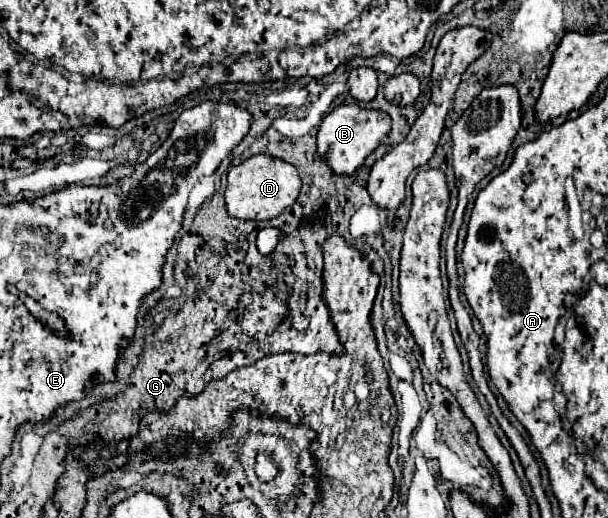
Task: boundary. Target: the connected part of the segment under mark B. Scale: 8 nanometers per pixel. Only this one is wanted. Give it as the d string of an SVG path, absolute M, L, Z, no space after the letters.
M358 104L336 106L324 116L318 128L318 154L328 162L336 174L354 174L364 160L378 148L390 132L390 116L382 110L366 110Z

